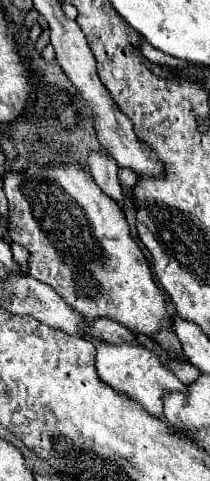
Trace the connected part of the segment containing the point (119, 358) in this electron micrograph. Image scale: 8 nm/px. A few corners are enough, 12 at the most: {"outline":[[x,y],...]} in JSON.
{"outline":[[97,343],[101,381],[149,415],[187,387],[157,353]]}

